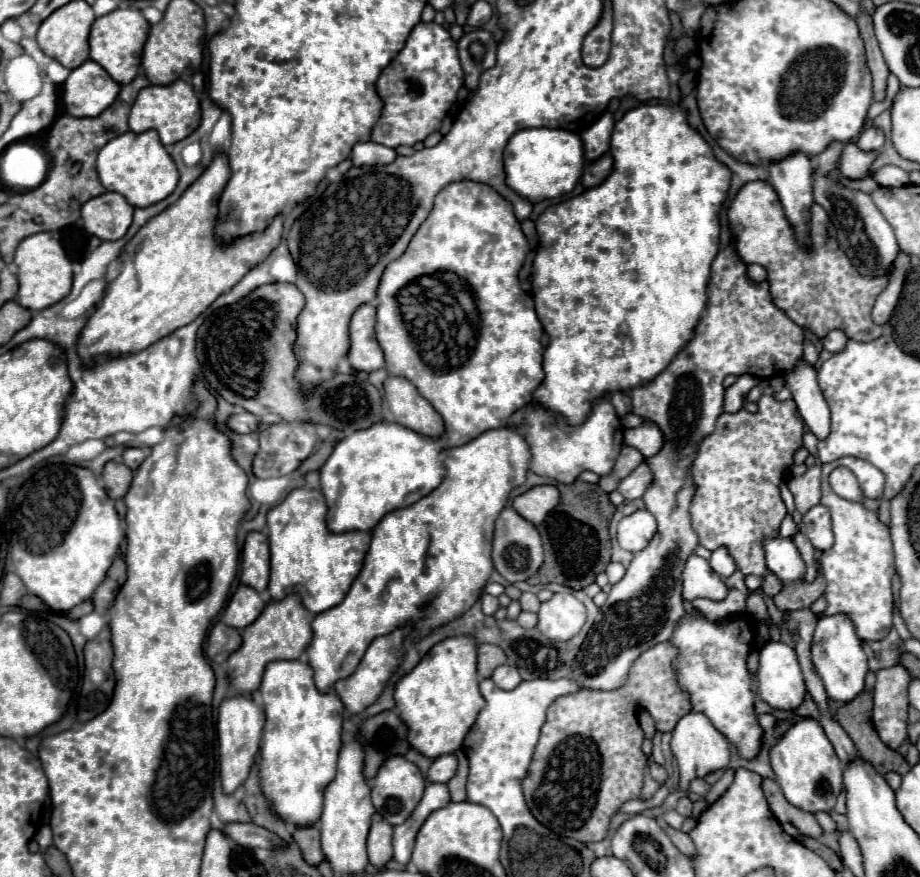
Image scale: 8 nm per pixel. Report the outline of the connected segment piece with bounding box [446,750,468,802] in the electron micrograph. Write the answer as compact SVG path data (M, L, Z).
M464 750L456 752L458 756L458 772L456 776L446 784L450 790L450 800L452 802L464 802L466 800L466 778L468 778L468 760Z

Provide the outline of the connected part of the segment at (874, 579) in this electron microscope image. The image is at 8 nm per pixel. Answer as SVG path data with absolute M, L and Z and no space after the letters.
M844 456L830 464L822 464L822 498L820 504L830 510L834 544L820 556L820 574L824 574L828 602L824 614L846 614L860 640L882 640L892 628L892 540L888 526L880 522L878 512L868 510L862 502L850 502L832 492L828 476L834 468L846 466L858 478L864 498L880 498L884 492L884 474L866 460Z

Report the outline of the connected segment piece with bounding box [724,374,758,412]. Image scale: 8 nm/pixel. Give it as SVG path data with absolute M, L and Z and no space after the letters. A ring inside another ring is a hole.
M744 374L732 386L728 386L726 398L724 398L724 412L738 412L744 406L750 388L754 388L756 384L758 384L758 378Z

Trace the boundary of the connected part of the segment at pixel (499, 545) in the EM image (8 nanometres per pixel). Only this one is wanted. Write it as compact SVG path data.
M504 508L496 520L496 532L494 532L494 548L492 548L492 560L494 568L508 580L508 582L520 582L528 580L536 574L544 560L542 552L542 540L538 528L524 520L514 508Z

